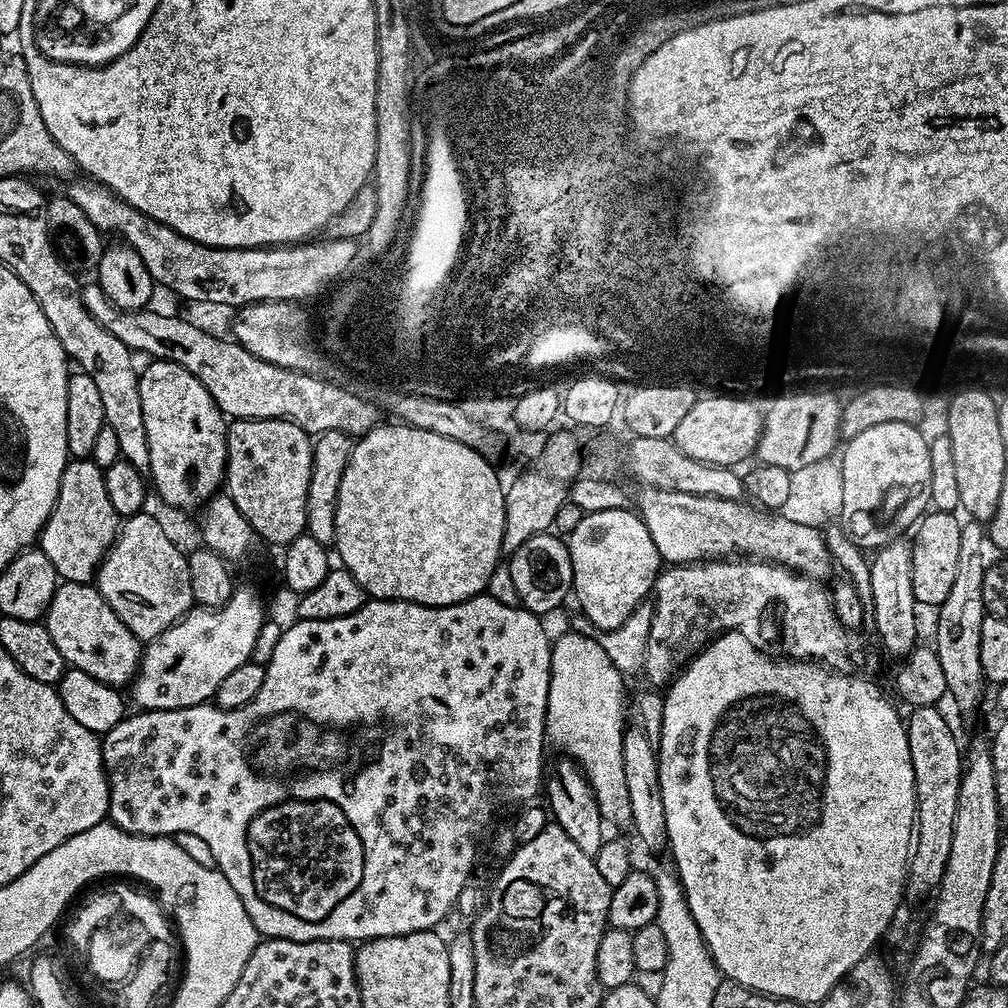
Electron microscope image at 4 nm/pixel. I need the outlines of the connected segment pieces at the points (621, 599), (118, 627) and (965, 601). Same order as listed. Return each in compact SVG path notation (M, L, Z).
M615 508L614 510L598 510L597 512L590 512L584 514L581 521L578 522L572 533L566 536L566 543L568 546L568 553L570 554L570 562L572 563L572 592L574 593L574 600L578 605L579 611L582 612L586 618L593 623L599 631L612 631L618 626L622 626L626 622L626 618L630 614L634 613L634 610L640 603L649 599L650 593L656 587L656 578L662 571L662 561L658 554L658 546L654 546L654 538L650 538L650 530L646 530L643 520L640 519L639 515L635 511L629 510L628 508Z
M68 581L59 583L45 612L44 625L65 663L103 684L120 688L131 683L139 672L144 649L142 642L110 610L95 585Z
M969 519L961 523L960 543L958 549L958 567L954 574L954 583L950 585L950 594L946 602L938 605L940 612L936 616L936 641L934 647L938 654L938 662L942 662L942 670L946 670L946 686L948 696L964 712L972 712L980 704L980 695L986 689L986 681L982 674L982 661L978 658L978 645L982 639L982 622L986 615L982 602L982 578L989 568L989 561L984 561L984 548L986 549L986 528L981 521Z

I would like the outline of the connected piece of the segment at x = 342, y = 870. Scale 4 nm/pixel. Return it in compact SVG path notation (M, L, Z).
M289 798L262 810L248 823L246 839L258 894L270 906L286 910L303 920L321 920L345 900L362 882L364 851L352 823L338 806L329 800L297 800Z

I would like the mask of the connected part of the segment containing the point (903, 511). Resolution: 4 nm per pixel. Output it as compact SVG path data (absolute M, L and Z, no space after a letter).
M882 422L878 426L862 429L859 434L851 437L843 445L843 448L845 448L842 448L842 510L840 511L839 519L842 521L843 527L850 533L857 549L872 548L871 550L879 550L883 548L891 540L903 537L905 535L904 531L908 527L909 531L919 521L920 517L929 511L932 503L930 498L930 440L927 435L924 437L919 432L920 430L917 425L907 424L906 422Z

